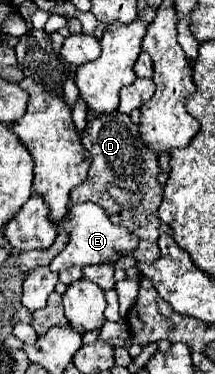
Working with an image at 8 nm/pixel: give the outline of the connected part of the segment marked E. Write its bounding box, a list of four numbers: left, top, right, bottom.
[50,203,138,273]

